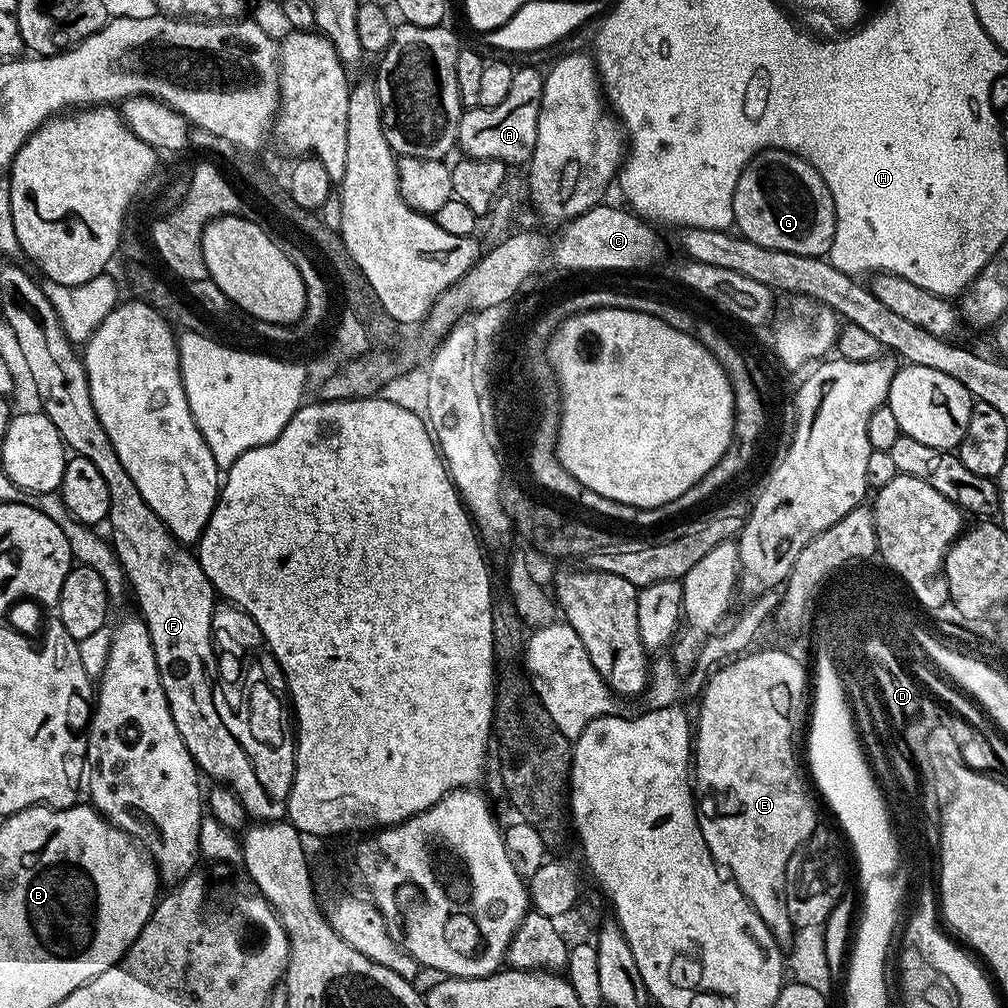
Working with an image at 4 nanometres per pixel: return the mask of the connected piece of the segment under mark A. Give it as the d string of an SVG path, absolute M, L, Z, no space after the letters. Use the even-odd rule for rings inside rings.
M516 68L514 83L505 100L498 102L498 106L481 108L472 106L469 110L461 111L458 138L456 143L459 151L465 157L477 160L490 158L500 160L503 164L515 166L523 165L532 159L532 151L538 138L538 114L542 102L545 73L536 68Z

